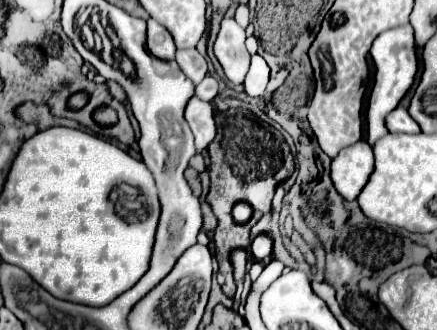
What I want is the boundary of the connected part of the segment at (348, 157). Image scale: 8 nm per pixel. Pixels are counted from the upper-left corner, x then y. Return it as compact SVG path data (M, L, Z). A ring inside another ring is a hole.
M358 141L352 147L344 147L336 159L332 159L332 181L338 193L354 201L374 171L374 151L366 141Z

